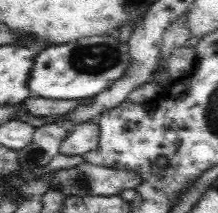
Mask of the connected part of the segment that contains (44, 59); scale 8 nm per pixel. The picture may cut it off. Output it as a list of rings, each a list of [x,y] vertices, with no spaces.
[[[90,36],[40,49],[28,75],[30,96],[52,100],[79,100],[96,96],[112,82],[126,74],[131,64],[127,43],[119,42],[118,36]]]

